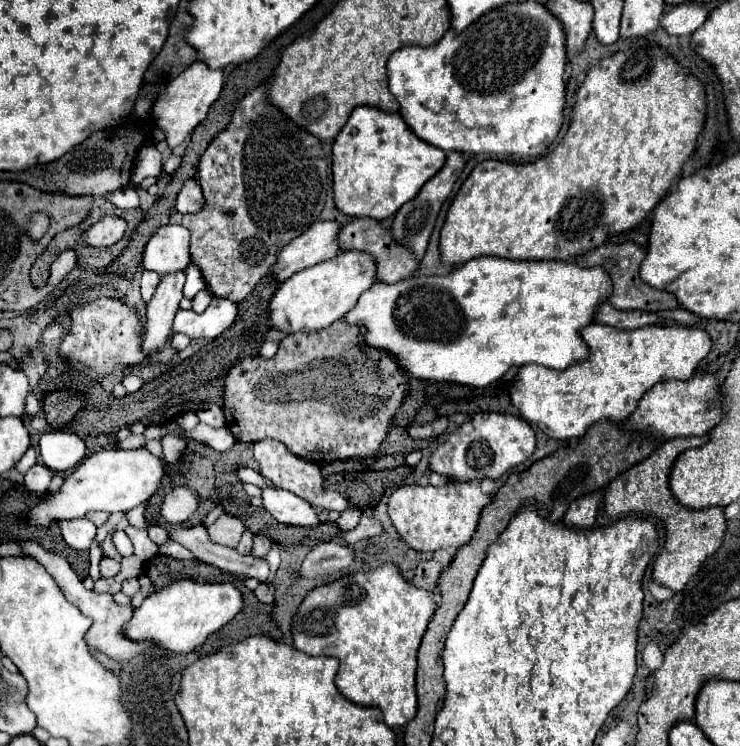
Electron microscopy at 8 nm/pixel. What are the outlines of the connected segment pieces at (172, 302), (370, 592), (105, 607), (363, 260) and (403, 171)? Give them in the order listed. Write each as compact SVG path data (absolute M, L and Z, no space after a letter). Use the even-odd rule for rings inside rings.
M174 272L172 276L162 276L154 298L148 302L146 322L144 322L144 342L142 348L154 354L172 334L172 320L178 312L182 300L182 286L186 272Z
M386 562L374 570L344 576L334 584L308 592L294 616L294 646L312 656L336 656L340 660L340 670L336 674L336 688L340 694L358 706L380 708L384 722L390 728L400 728L416 716L416 652L434 612L436 602L430 598L430 592L412 586L398 566Z
M18 540L16 544L22 548L22 552L26 552L32 558L36 558L46 568L46 572L56 580L56 584L60 586L60 590L64 592L64 596L66 596L68 602L72 602L84 616L92 618L92 626L90 626L90 630L86 634L86 644L90 648L100 650L100 652L104 652L106 656L110 656L112 660L118 660L118 662L130 662L138 654L142 654L146 650L152 650L152 648L158 648L156 644L152 644L148 640L138 640L136 642L136 640L130 640L128 636L124 636L124 624L126 624L126 620L132 620L132 612L134 612L132 606L118 606L112 600L110 594L96 594L92 590L86 590L84 584L82 584L82 580L78 578L78 574L66 562L66 558L62 558L62 556L58 556L54 552L44 550L40 544L36 544L36 542L24 542L24 540Z
M342 252L328 262L320 262L308 270L296 272L296 276L288 278L274 294L268 306L270 326L284 334L298 332L320 332L328 328L332 322L340 320L348 310L352 310L364 290L368 290L374 278L376 266L372 256L362 252Z
M356 108L340 134L334 140L332 148L332 188L334 188L334 204L336 208L354 218L372 218L372 220L386 220L394 216L402 204L414 200L420 188L444 166L446 154L436 146L422 142L402 120L400 114L386 114L378 112L378 108Z

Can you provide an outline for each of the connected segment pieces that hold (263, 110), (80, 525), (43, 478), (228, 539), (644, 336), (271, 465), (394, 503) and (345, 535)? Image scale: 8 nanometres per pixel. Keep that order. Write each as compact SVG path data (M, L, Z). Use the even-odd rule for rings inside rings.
M260 86L238 104L226 130L222 130L206 148L198 170L206 208L186 214L182 220L182 226L192 234L190 258L200 266L202 276L214 296L238 304L268 274L270 266L276 262L276 252L310 228L320 216L326 190L330 188L326 152L318 138L292 124L288 118L276 112L274 106L268 106L266 88Z
M86 518L62 520L62 522L58 522L58 526L62 530L66 544L76 550L86 550L90 546L92 538L96 536L96 526Z
M36 464L24 474L24 486L28 492L44 494L44 492L48 492L48 484L50 484L52 476L54 476L54 472L50 468L46 468L44 464Z
M220 516L212 526L208 526L210 540L228 548L236 548L242 532L244 524L236 516Z
M590 324L582 334L590 346L590 360L562 372L526 364L518 370L510 390L510 400L520 410L520 416L554 440L580 438L596 422L624 422L654 384L672 378L690 380L712 348L710 336L698 326L654 324L626 332Z
M260 440L260 442L254 444L254 458L256 458L256 462L260 466L260 474L264 478L268 478L270 482L274 482L274 486L290 490L296 496L304 498L312 508L316 508L316 510L338 510L338 512L350 508L348 500L342 494L324 490L324 486L322 486L324 478L322 478L320 468L316 464L300 460L296 454L288 452L288 448L284 444L280 444L276 440Z
M464 482L452 484L444 488L436 486L400 486L392 492L388 500L388 516L398 532L398 536L416 552L436 552L440 548L460 548L464 546L474 530L478 516L486 504L490 504L492 496L484 494L478 484Z
M362 516L358 526L350 532L340 532L340 538L346 540L348 544L356 544L360 540L368 540L372 536L378 536L382 534L382 524L376 520L376 518L370 518L370 516Z

